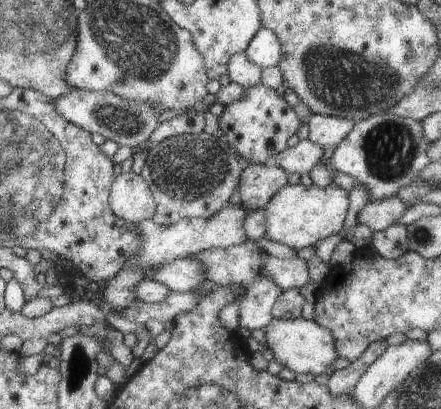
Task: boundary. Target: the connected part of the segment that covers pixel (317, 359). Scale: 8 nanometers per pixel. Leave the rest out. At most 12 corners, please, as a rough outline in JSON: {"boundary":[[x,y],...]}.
{"boundary":[[271,319],[263,348],[295,374],[325,374],[339,358],[331,329]]}

